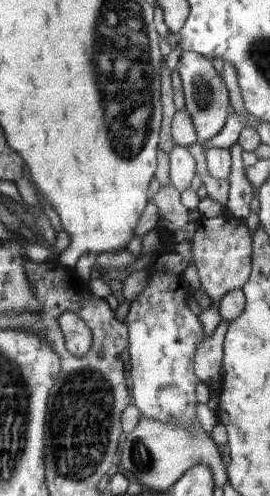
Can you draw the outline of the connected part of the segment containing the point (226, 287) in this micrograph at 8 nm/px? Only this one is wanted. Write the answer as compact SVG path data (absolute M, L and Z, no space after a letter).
M225 211L217 217L206 218L203 215L193 222L194 232L191 239L191 253L193 263L197 269L200 286L210 299L207 309L203 309L197 316L203 329L204 342L214 333L220 321L218 303L222 295L233 289L241 289L250 274L250 233L245 227L245 221L234 218Z

